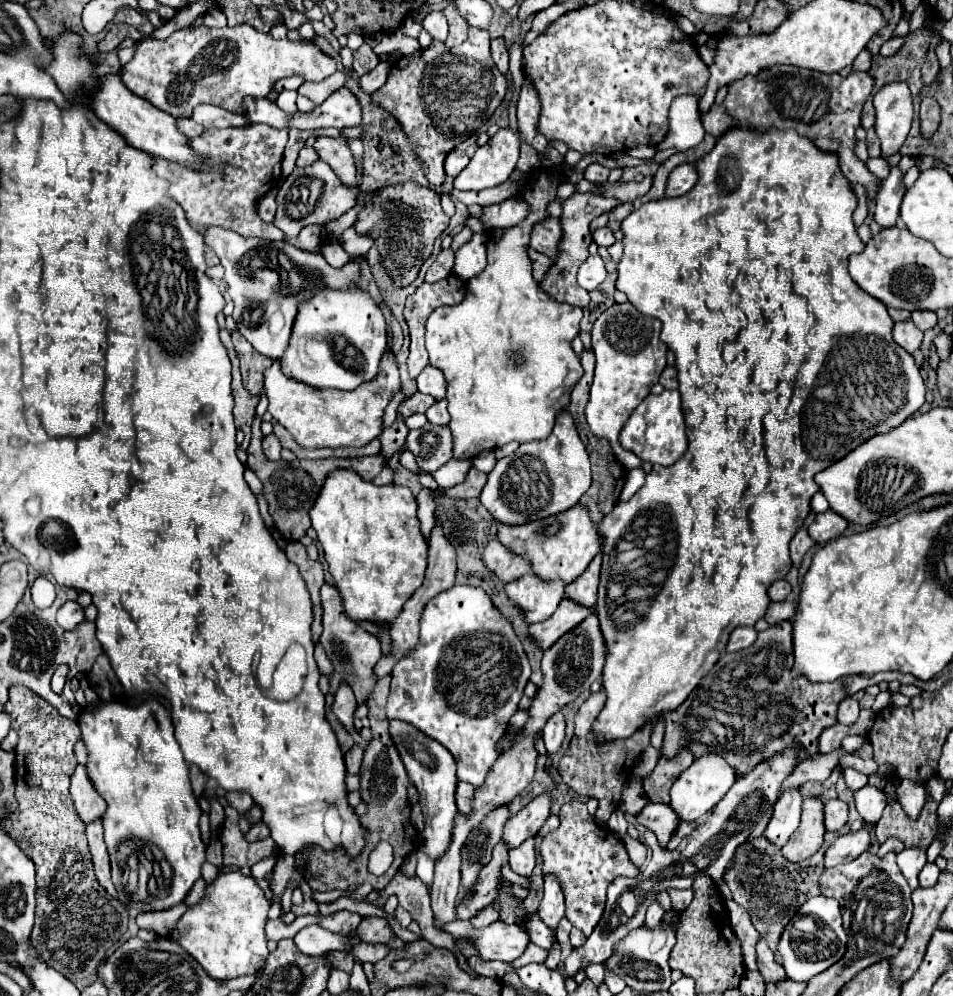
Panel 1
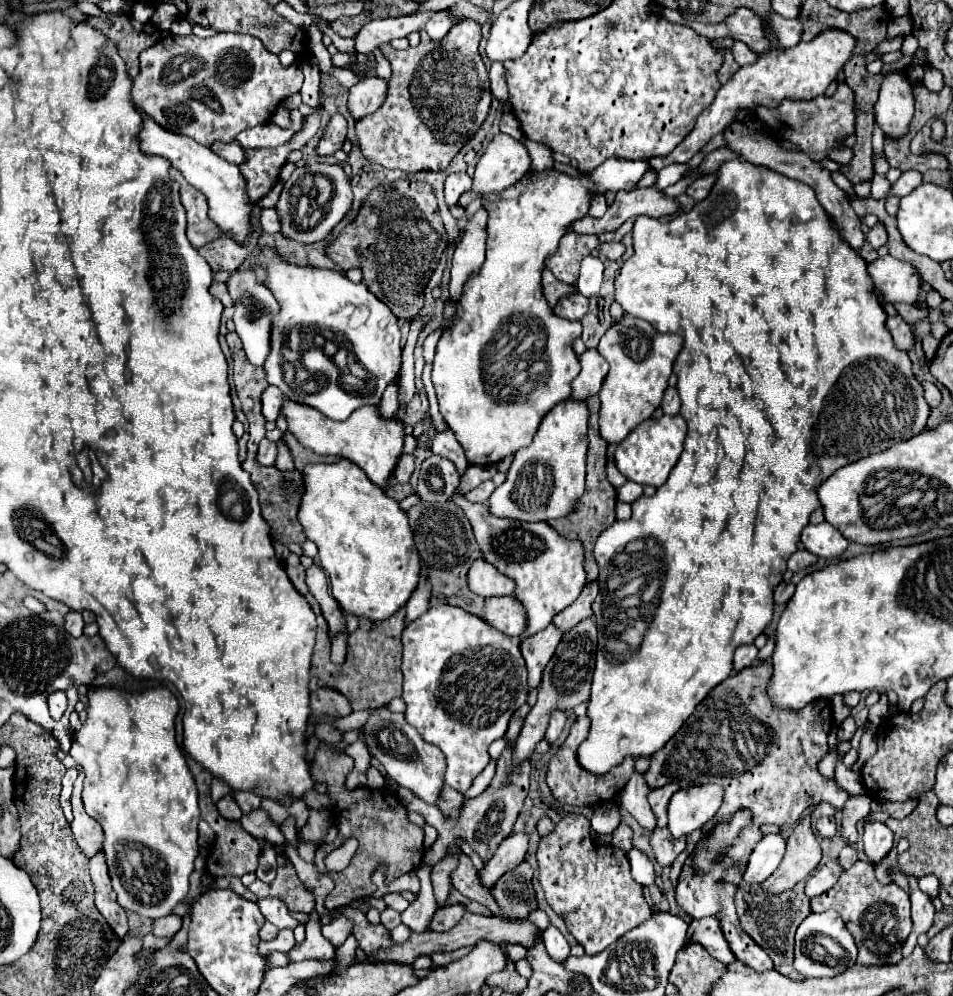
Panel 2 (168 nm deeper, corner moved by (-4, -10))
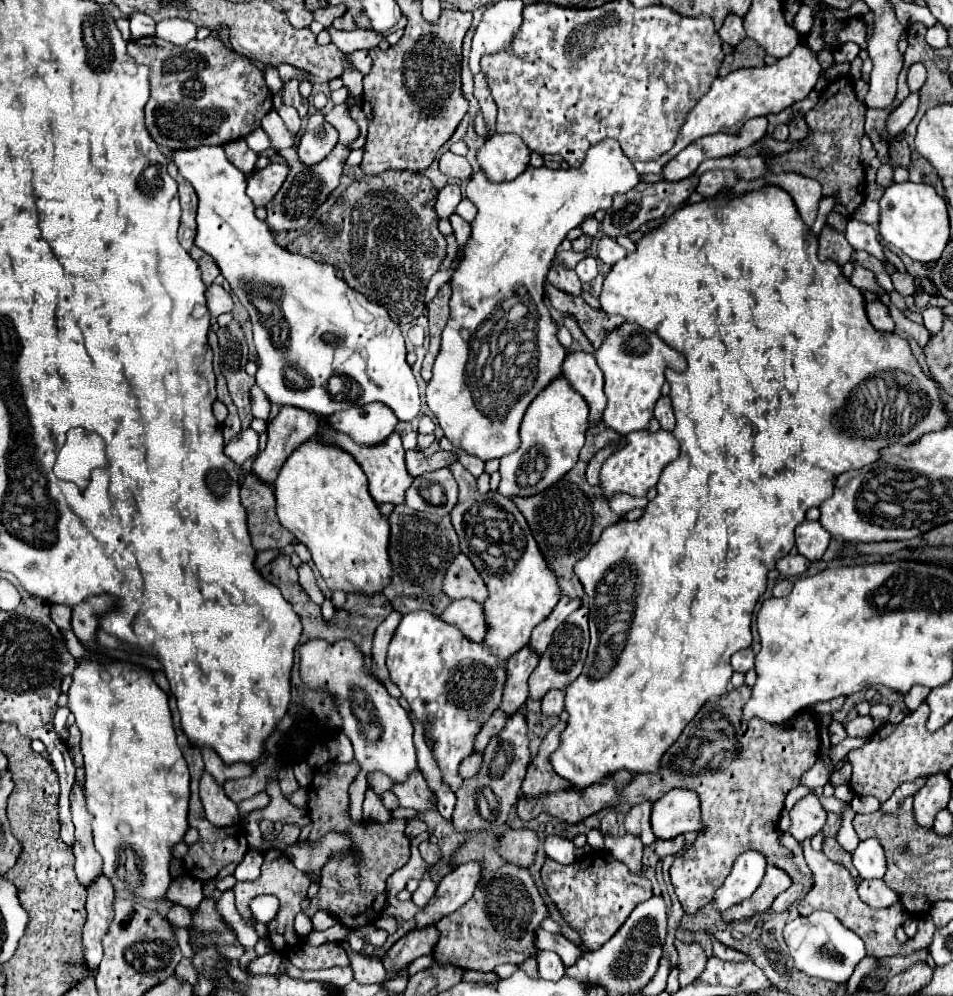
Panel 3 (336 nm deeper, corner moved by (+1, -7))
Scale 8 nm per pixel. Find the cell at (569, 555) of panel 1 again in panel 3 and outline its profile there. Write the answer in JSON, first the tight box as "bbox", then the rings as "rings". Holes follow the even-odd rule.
{"bbox":[449,461,559,661],"rings":[[[453,461],[449,469],[459,485],[459,499],[451,509],[451,521],[457,529],[461,551],[471,557],[481,577],[485,577],[485,585],[489,585],[489,599],[483,603],[485,619],[489,621],[485,645],[507,661],[509,655],[529,643],[533,627],[559,603],[559,579],[535,543],[535,537],[515,503],[501,497],[497,491],[493,491],[491,497],[477,493],[475,477],[459,461]]]}

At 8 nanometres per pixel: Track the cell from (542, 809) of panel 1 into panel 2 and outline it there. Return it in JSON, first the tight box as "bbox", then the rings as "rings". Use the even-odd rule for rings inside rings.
{"bbox":[478,834,528,888],"rings":[[[512,834],[494,852],[494,856],[484,864],[482,870],[478,870],[478,880],[484,888],[494,886],[494,882],[508,870],[514,870],[526,854],[528,848],[528,836],[526,834]]]}

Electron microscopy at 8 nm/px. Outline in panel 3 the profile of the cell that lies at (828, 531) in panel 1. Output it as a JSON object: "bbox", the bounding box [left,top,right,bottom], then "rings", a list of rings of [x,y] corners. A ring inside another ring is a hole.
{"bbox":[795,521,831,561],"rings":[[[803,521],[795,529],[795,545],[809,561],[819,561],[831,543],[831,533],[819,521]]]}

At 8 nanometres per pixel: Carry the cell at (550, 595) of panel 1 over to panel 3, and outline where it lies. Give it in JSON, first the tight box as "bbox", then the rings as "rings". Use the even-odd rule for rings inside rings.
{"bbox":[441,599,489,641],"rings":[[[473,599],[453,601],[449,605],[449,609],[445,609],[441,619],[451,621],[453,625],[459,625],[459,629],[463,629],[465,637],[469,637],[473,641],[483,641],[489,631],[487,619],[485,619],[485,609],[481,603],[477,603]]]}

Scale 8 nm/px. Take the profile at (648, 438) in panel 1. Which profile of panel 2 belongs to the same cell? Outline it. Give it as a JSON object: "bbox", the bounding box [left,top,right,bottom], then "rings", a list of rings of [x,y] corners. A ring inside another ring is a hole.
{"bbox":[614,416,686,486],"rings":[[[662,416],[660,420],[646,420],[640,424],[626,440],[622,440],[616,448],[614,462],[616,468],[626,476],[626,480],[636,484],[650,484],[650,486],[662,486],[674,468],[674,464],[680,458],[680,452],[684,448],[686,438],[686,422],[682,416]]]}

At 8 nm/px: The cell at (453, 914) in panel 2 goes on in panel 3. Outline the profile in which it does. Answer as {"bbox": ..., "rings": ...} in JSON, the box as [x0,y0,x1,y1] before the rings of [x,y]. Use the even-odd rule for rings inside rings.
{"bbox":[383,925,439,973],"rings":[[[427,925],[427,927],[419,927],[409,931],[407,935],[403,935],[387,953],[383,965],[389,973],[395,973],[403,967],[407,967],[413,959],[421,957],[421,955],[429,955],[433,951],[433,947],[439,941],[439,929],[437,925]]]}

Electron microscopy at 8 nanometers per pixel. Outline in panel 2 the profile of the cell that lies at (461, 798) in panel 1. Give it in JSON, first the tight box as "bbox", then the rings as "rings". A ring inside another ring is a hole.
{"bbox":[436,788,462,818],"rings":[[[442,788],[442,796],[438,796],[438,802],[436,802],[436,808],[444,814],[444,816],[450,816],[450,818],[456,818],[460,814],[460,808],[462,808],[462,794],[454,788]]]}

